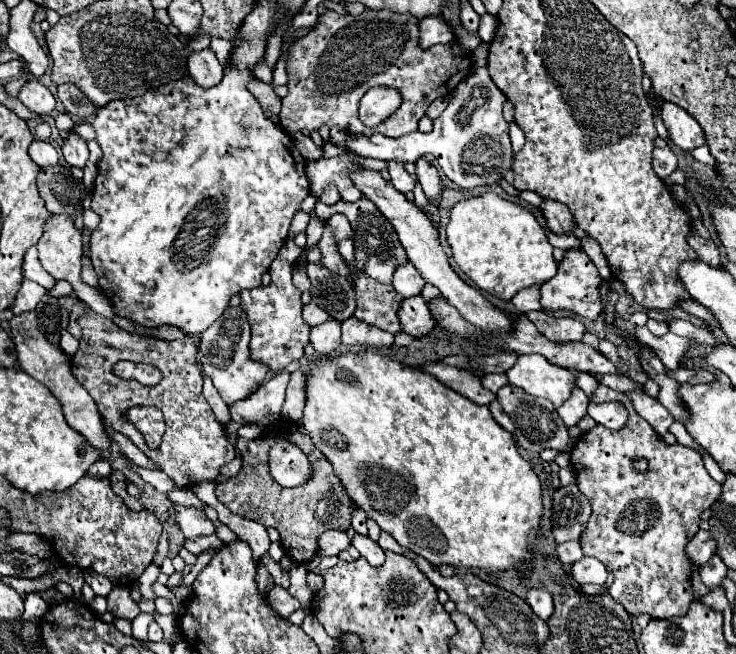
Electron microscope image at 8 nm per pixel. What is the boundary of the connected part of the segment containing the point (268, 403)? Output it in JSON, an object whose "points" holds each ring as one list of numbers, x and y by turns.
{"points":[[288,372,274,374,264,384,260,384,256,394,250,394,246,400,240,400,238,404,232,404,230,406,232,420,238,424,246,424,246,422,258,422,260,416,266,414,280,414,288,376,290,376]]}

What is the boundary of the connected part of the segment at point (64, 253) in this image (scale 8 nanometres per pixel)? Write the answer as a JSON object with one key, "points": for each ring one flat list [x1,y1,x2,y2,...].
{"points":[[50,214,46,224,44,224,44,234,38,242,38,252,40,252,40,262,44,266,44,270,54,278,54,280,66,280,72,284,76,296,86,302,96,314,100,316,106,316,106,318,112,318,114,312,110,308,110,304,104,304,104,296,98,288,92,288,88,284,82,282,80,278,80,258,82,258,82,234,80,230,74,226,72,218,66,216,66,214]]}

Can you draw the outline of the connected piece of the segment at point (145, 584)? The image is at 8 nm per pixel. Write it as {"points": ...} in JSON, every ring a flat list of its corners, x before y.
{"points":[[151,564,138,579,139,590,143,598,155,600,157,596,153,592,152,585,160,574,160,568]]}

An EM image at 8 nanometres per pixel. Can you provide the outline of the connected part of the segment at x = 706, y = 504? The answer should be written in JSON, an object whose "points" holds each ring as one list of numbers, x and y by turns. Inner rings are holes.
{"points":[[598,386,596,394,594,394,594,402,620,402,620,404,624,404,626,410,628,410,628,422,626,422,624,428,620,428,620,430,610,430,610,428,606,428,606,426,598,426,598,424,596,424,590,432,586,432,586,434,580,436,580,440,576,442,574,450,570,452,572,466,574,466,574,470,576,470,578,490,580,490,580,492,590,500,590,504,592,504,592,516,590,516,590,520,588,520,588,524,586,524,586,530,584,530,582,538,580,538,582,552,584,552,584,556,594,556,596,560,600,560,600,562,606,566,608,572,612,572,612,582,610,582,610,586,608,586,608,594,610,594,618,604,622,604,628,614,632,614,632,616,650,614,652,618,684,616,684,614,688,612,692,600,694,600,694,598,692,598,692,584,690,584,690,580,692,580,694,570,698,570,698,566,692,564,690,558,686,556,686,544,688,544,690,538,700,530,700,526,698,526,698,524,700,524,700,514,702,514,706,508,712,508,712,504,720,498,720,484,714,482,712,476,706,472,704,462,702,462,702,456,700,456,696,450,686,448,686,446,680,444,671,446,664,444,664,440,654,432,654,428,650,428,650,424,646,424,646,420,642,420,642,418,634,412,634,406,630,404,630,398,626,398,626,394,614,392,614,390,606,388,606,386],[636,458,646,458,646,460,650,460,650,470,644,472,644,474,636,472,634,466,632,466]]}

